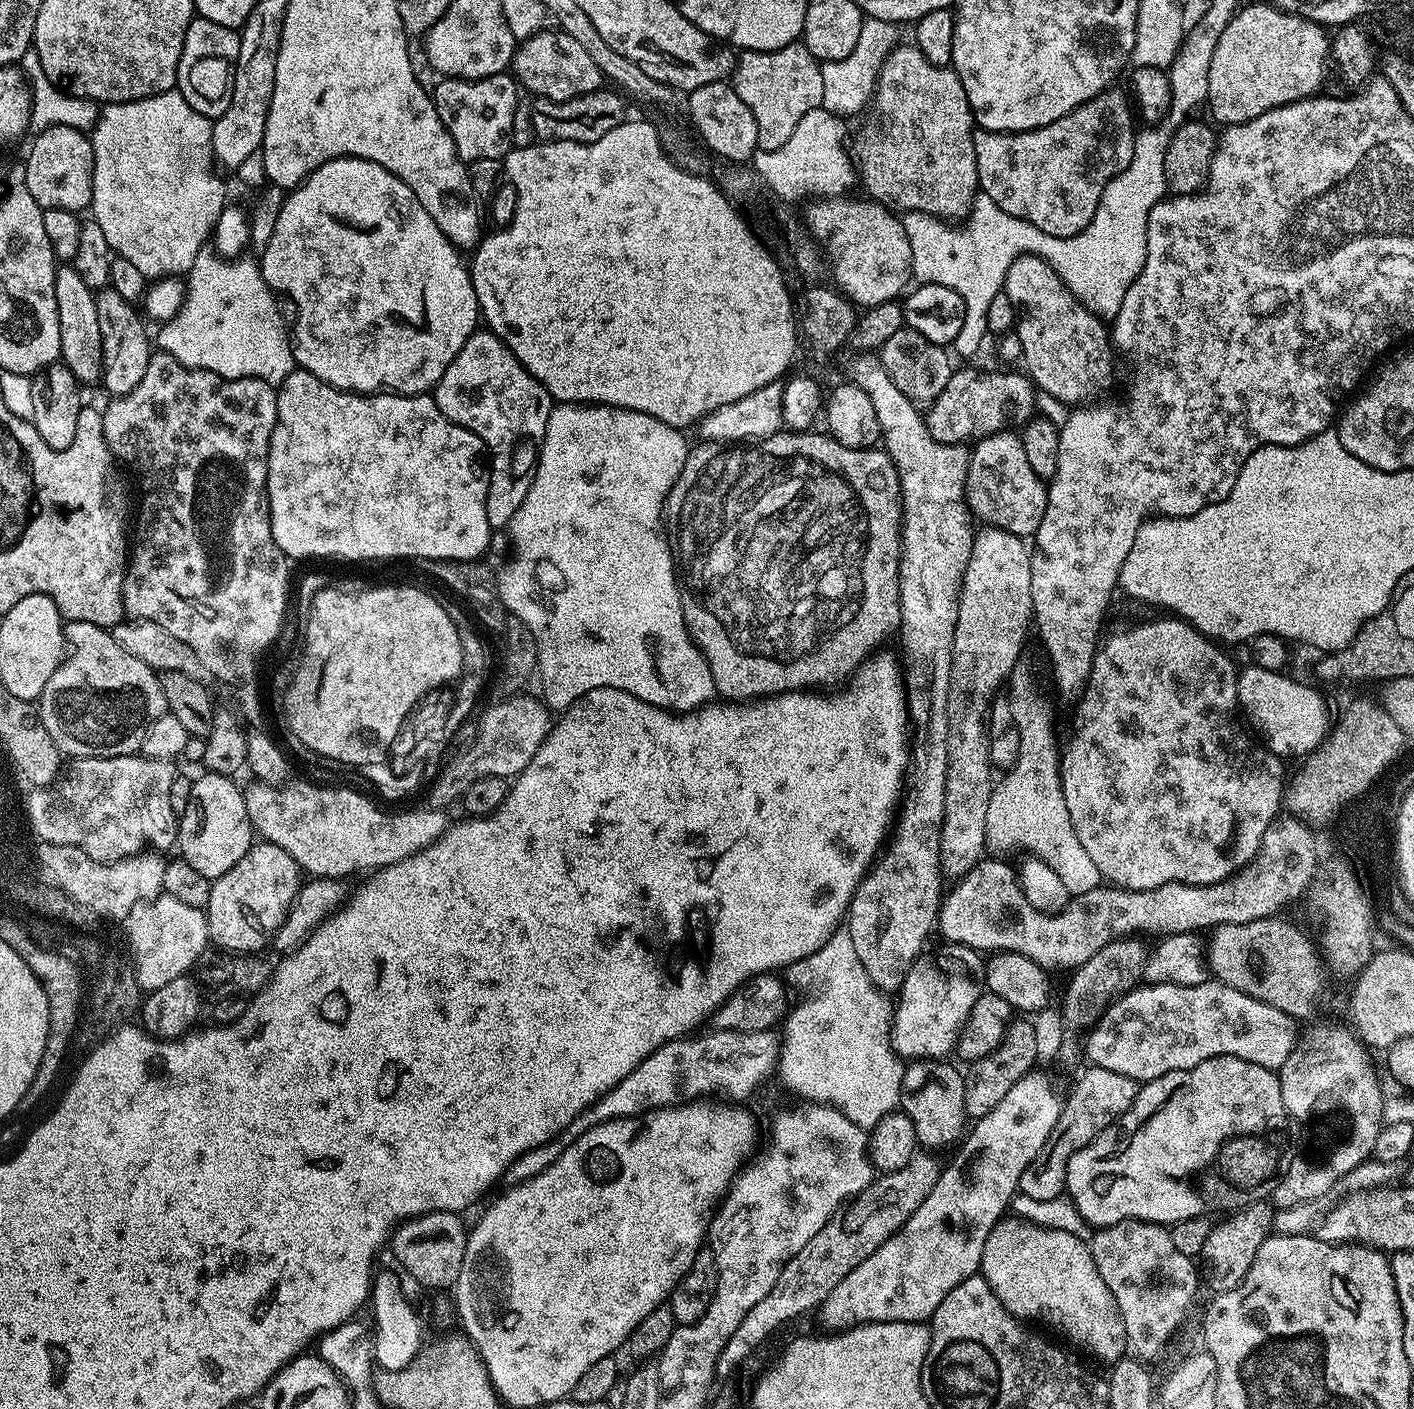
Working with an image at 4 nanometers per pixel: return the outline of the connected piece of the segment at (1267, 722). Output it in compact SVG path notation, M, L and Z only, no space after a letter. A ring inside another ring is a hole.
M1255 666L1243 667L1239 671L1236 689L1245 719L1253 729L1260 728L1264 732L1264 743L1276 756L1287 758L1306 753L1309 755L1322 746L1330 730L1330 720L1328 724L1328 712L1324 700L1314 689L1286 677L1285 673L1272 672Z

